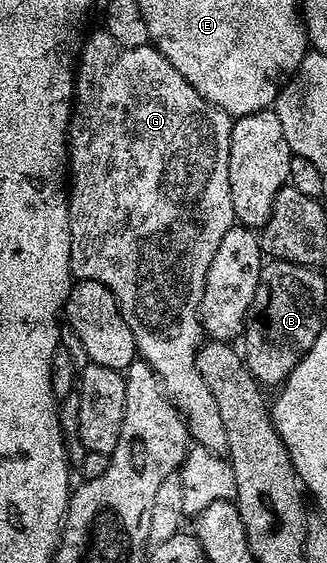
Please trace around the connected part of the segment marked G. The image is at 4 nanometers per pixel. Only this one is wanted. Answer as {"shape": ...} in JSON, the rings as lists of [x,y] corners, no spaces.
{"shape":[[[97,30],[90,37],[87,35],[81,41],[78,59],[76,61],[76,75],[74,77],[74,103],[70,113],[70,131],[68,133],[68,199],[70,201],[70,275],[78,280],[95,280],[104,286],[108,286],[108,290],[116,298],[120,314],[124,318],[124,322],[128,322],[128,330],[132,330],[132,338],[137,355],[145,360],[146,365],[158,375],[158,381],[162,384],[162,391],[170,397],[173,405],[177,408],[178,413],[186,420],[186,429],[190,432],[190,439],[195,445],[209,452],[225,453],[228,446],[228,434],[224,434],[224,421],[220,419],[220,410],[216,407],[216,398],[212,398],[212,390],[208,390],[208,386],[204,383],[204,378],[200,378],[200,370],[196,370],[196,354],[198,347],[204,342],[204,333],[202,323],[198,317],[198,307],[200,306],[200,298],[204,294],[204,278],[208,274],[208,266],[212,266],[212,254],[216,254],[216,246],[220,246],[220,238],[224,238],[224,234],[228,234],[228,230],[234,227],[236,221],[234,219],[234,211],[232,210],[232,190],[228,182],[228,154],[230,153],[230,126],[232,117],[224,110],[220,110],[212,102],[208,102],[200,94],[196,94],[196,90],[192,90],[192,86],[188,82],[188,78],[184,78],[184,74],[180,74],[180,70],[176,70],[176,66],[172,66],[172,62],[168,62],[168,58],[164,58],[164,54],[160,54],[157,48],[150,44],[144,46],[136,46],[129,48],[128,46],[120,46],[120,42],[116,42],[116,38],[112,38],[112,34],[108,34],[104,30]]]}

